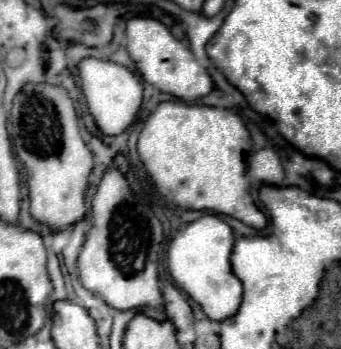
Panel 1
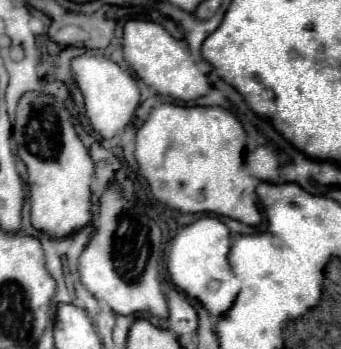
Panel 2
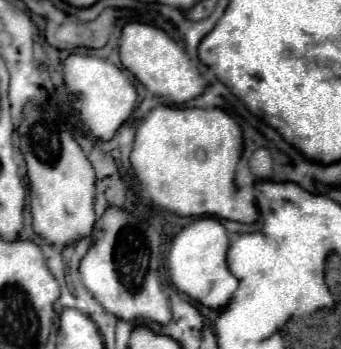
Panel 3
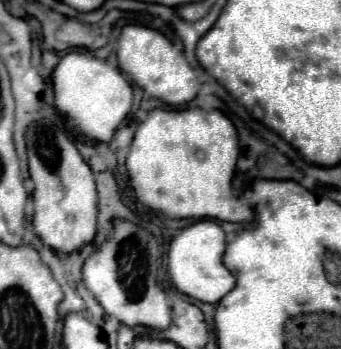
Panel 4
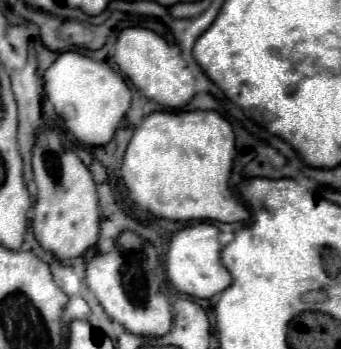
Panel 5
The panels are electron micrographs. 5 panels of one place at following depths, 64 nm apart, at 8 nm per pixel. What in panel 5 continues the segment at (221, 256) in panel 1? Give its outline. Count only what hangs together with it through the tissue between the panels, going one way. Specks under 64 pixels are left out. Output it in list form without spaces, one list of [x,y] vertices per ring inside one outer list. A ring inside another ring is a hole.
[[[200,222],[200,224],[178,230],[170,240],[170,248],[166,256],[168,280],[182,294],[188,294],[194,298],[206,298],[206,300],[214,298],[216,294],[224,292],[232,284],[232,276],[224,268],[220,260],[220,252],[222,252],[220,230],[214,224]]]

